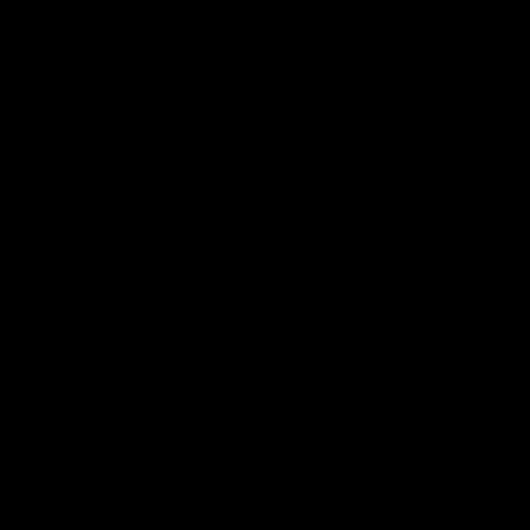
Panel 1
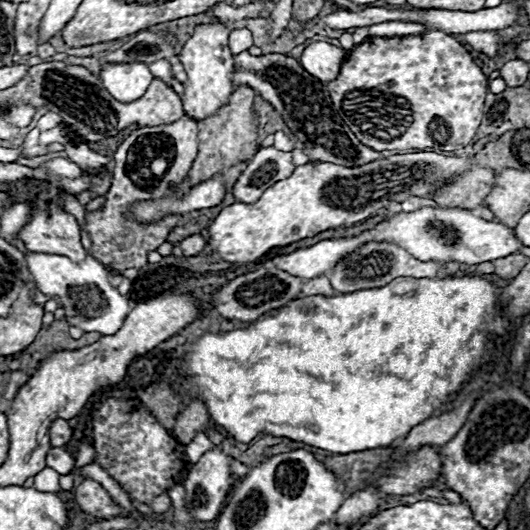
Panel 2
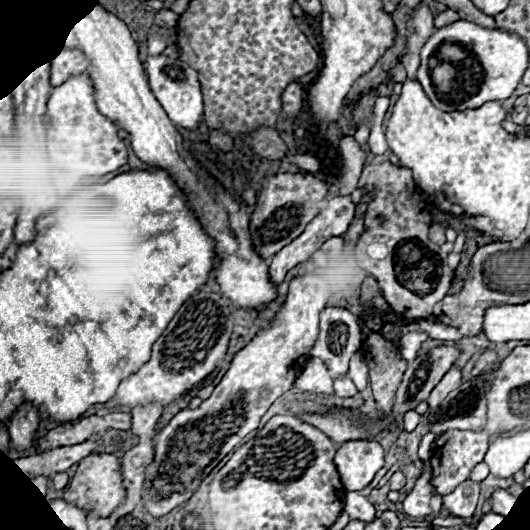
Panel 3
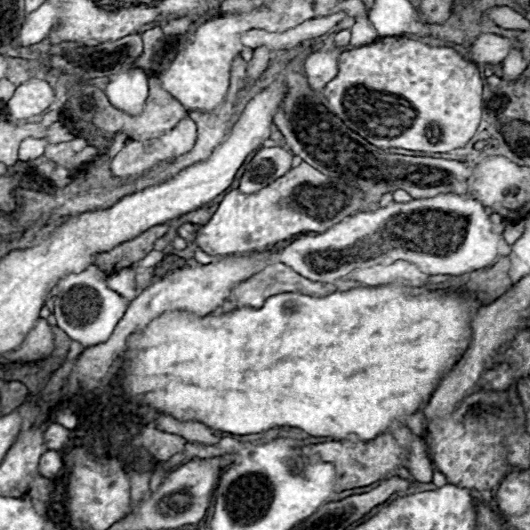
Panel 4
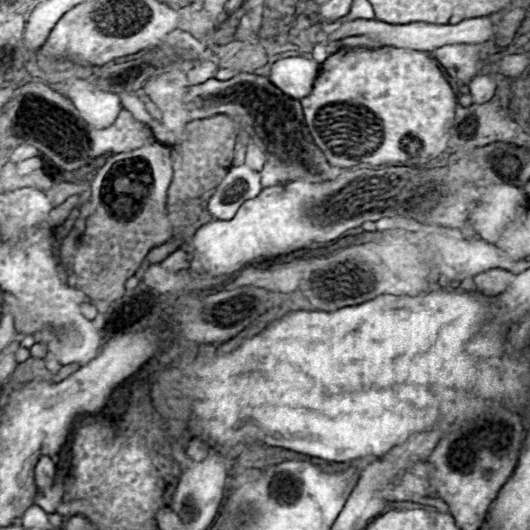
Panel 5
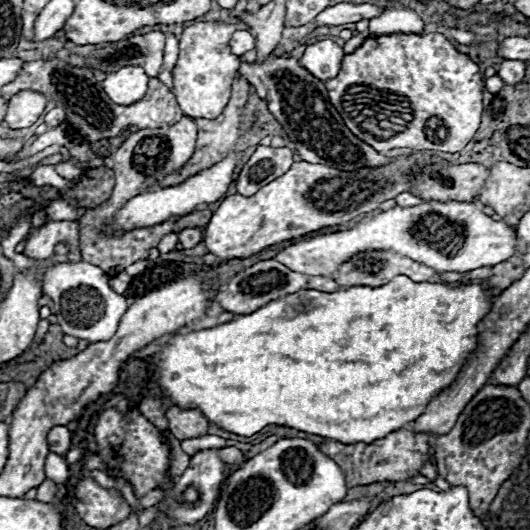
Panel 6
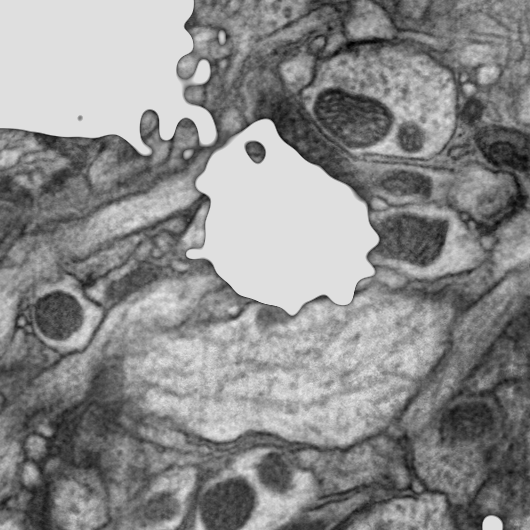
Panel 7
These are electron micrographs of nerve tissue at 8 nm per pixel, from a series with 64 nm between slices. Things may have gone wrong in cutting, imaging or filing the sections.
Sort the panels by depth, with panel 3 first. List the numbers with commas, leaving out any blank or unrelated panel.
3, 5, 2, 6, 7, 4

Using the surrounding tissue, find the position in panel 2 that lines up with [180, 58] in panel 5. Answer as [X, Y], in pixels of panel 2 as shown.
[216, 26]

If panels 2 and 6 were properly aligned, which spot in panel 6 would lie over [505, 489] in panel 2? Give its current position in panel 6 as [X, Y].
[497, 480]

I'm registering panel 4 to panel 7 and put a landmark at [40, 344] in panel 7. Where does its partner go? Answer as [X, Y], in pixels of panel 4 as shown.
[63, 335]

